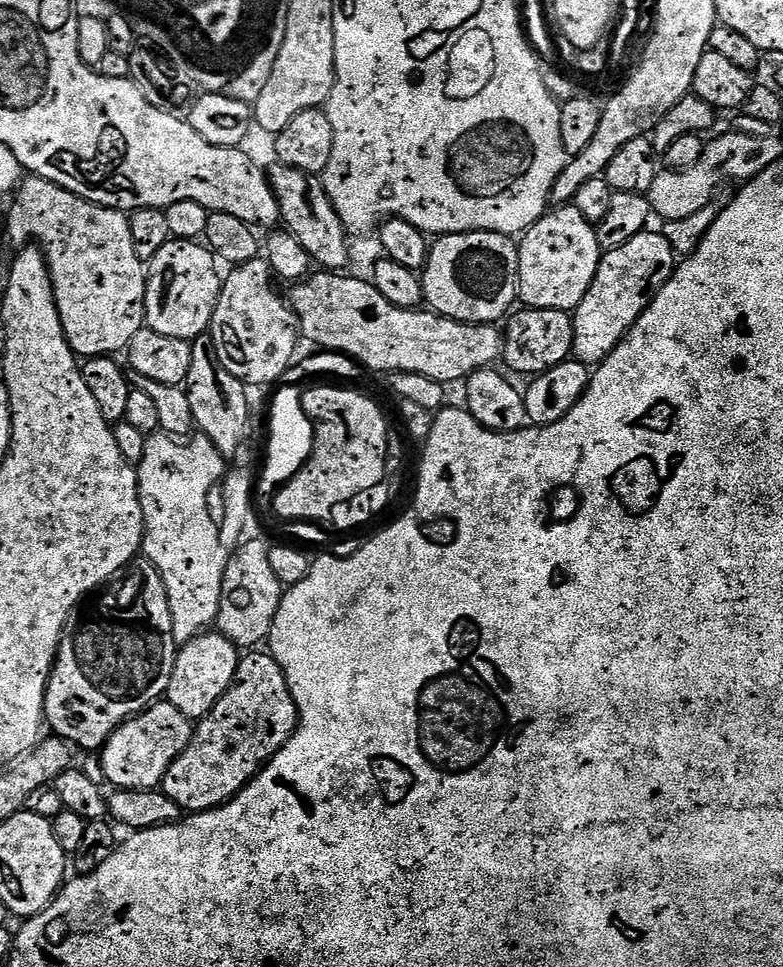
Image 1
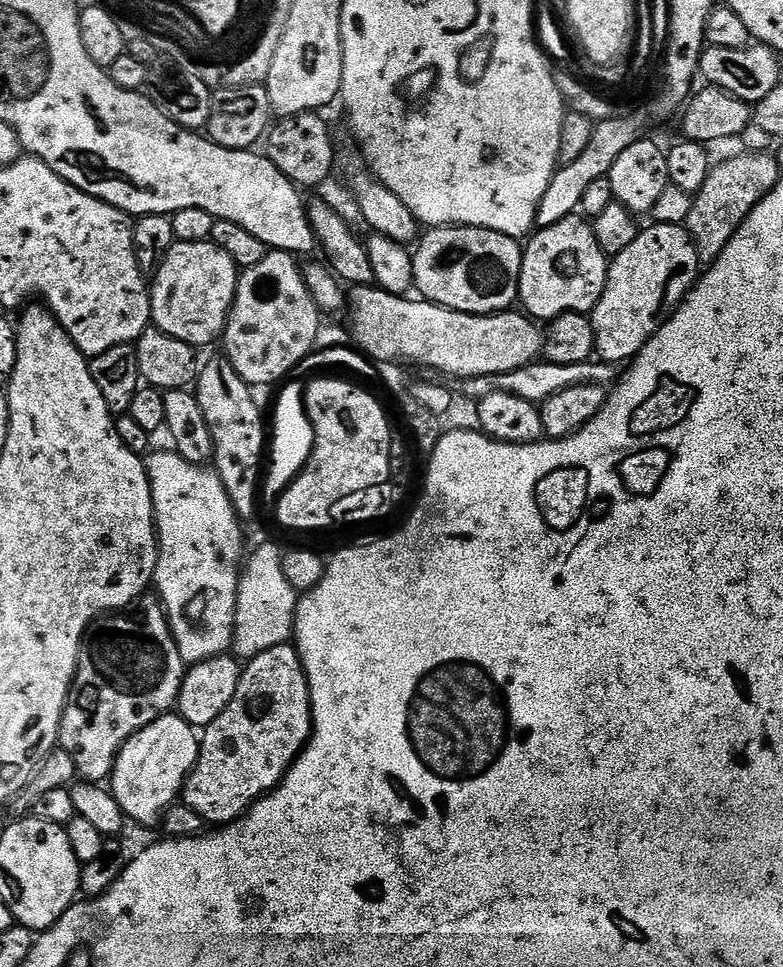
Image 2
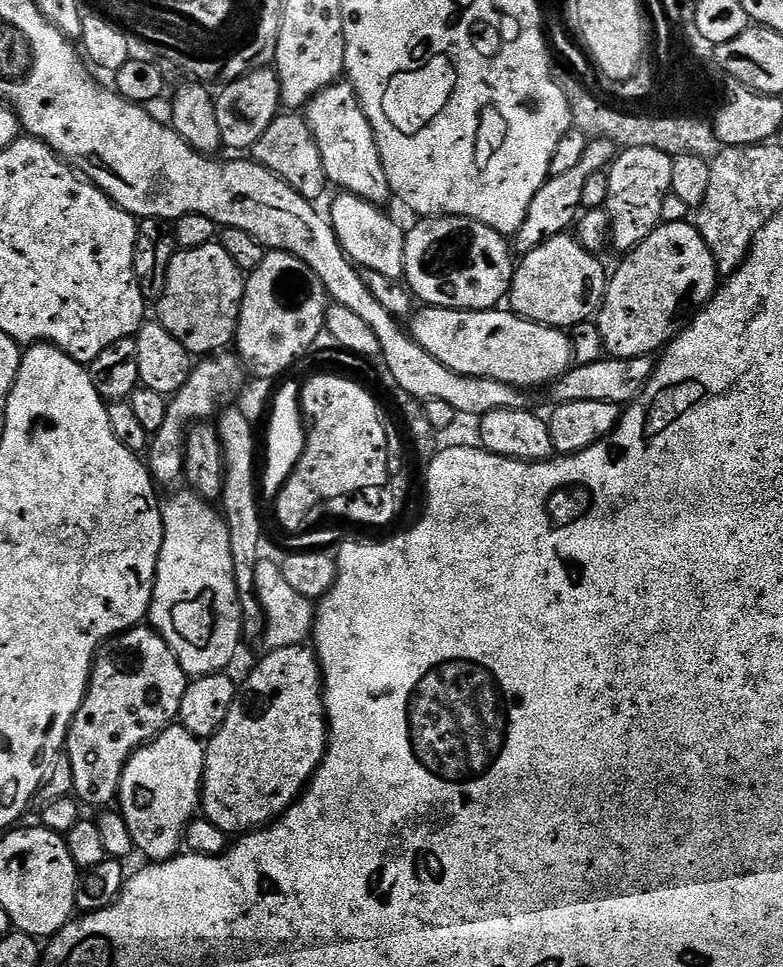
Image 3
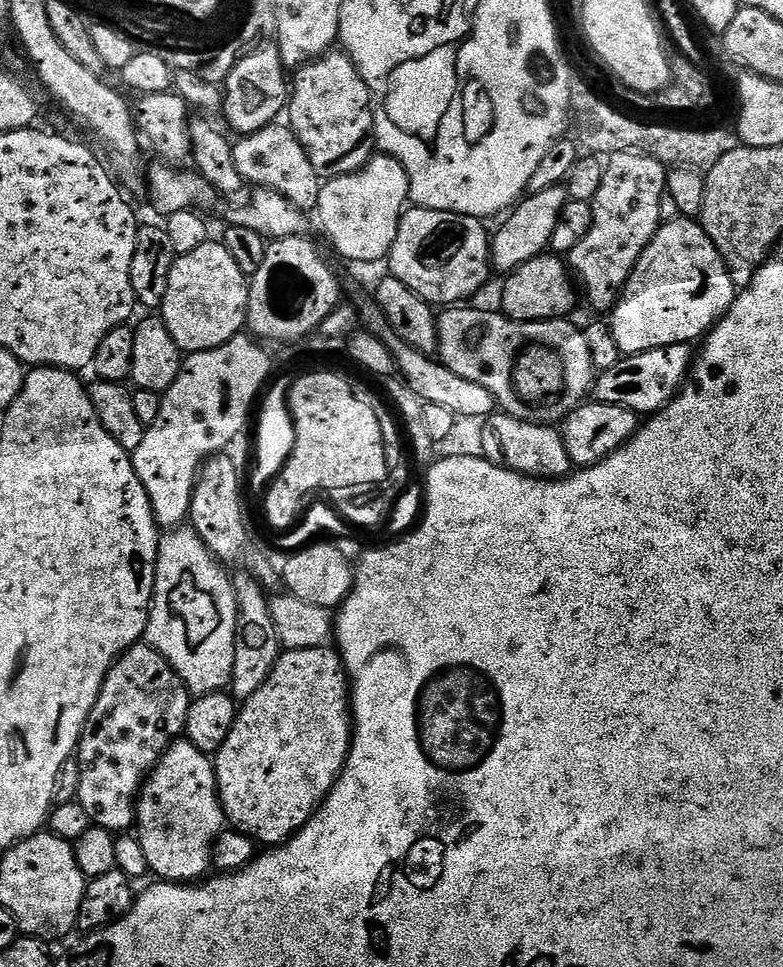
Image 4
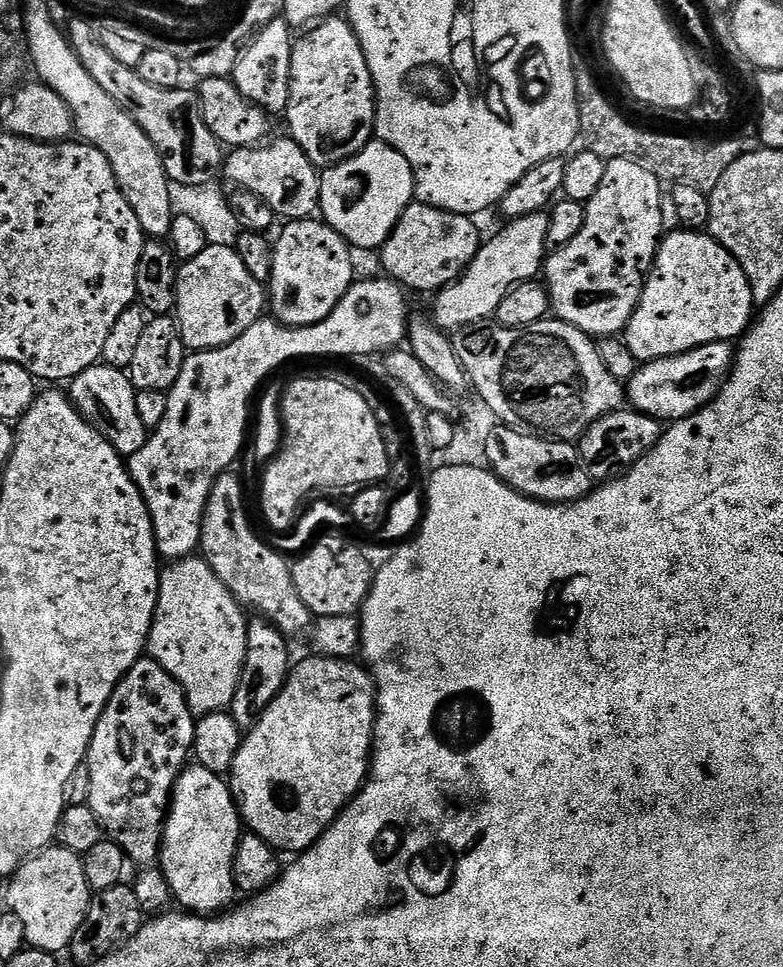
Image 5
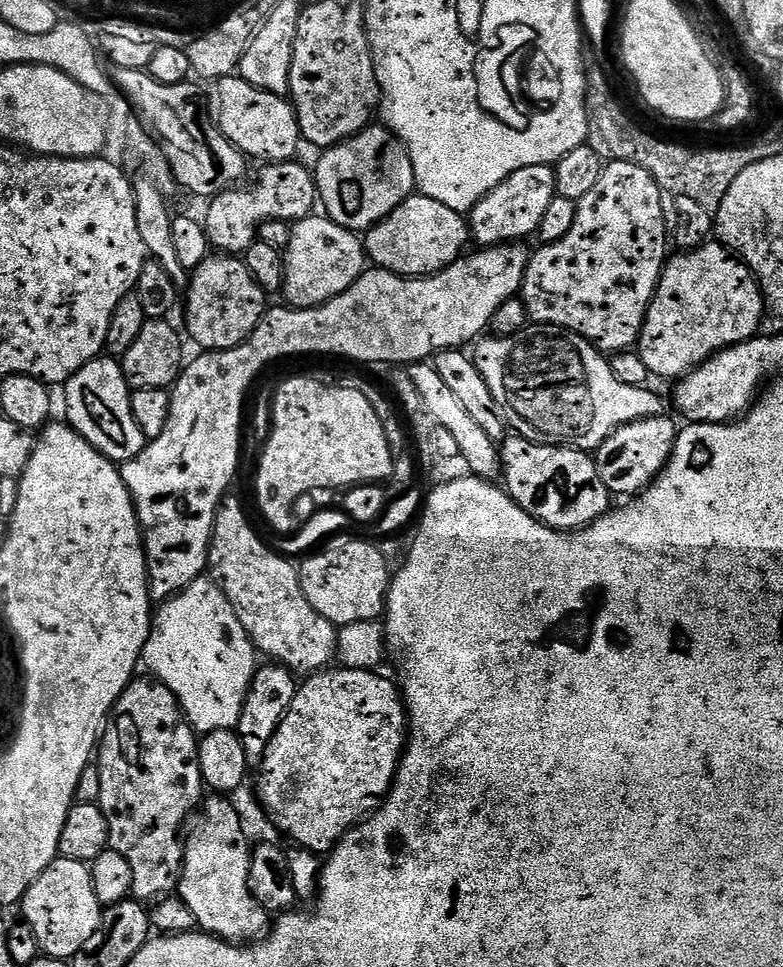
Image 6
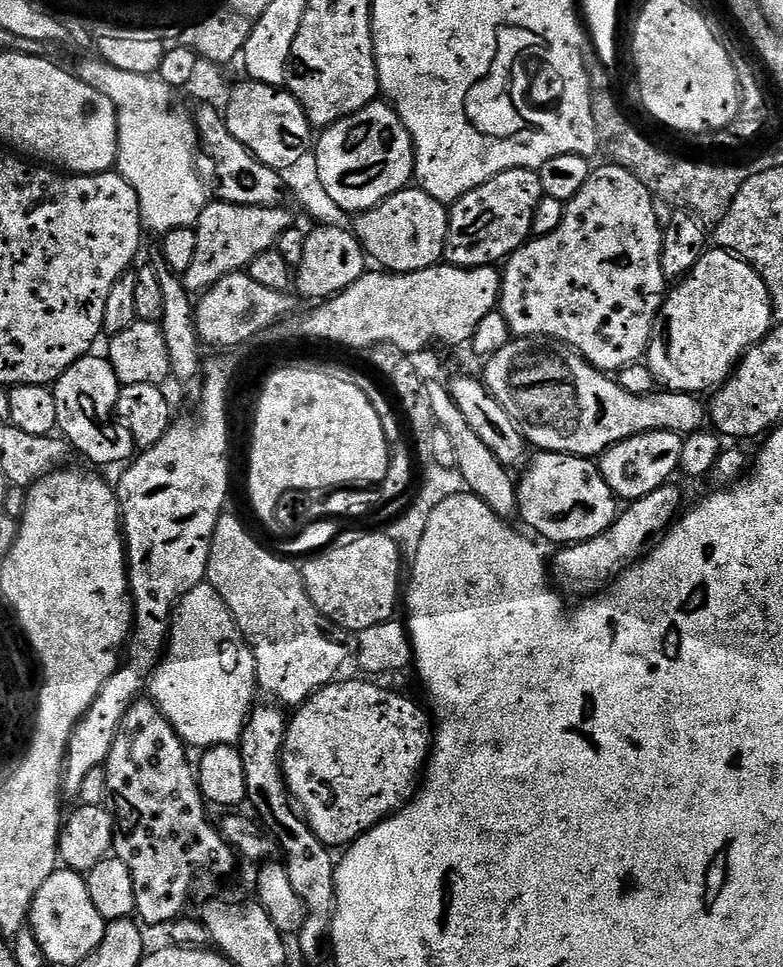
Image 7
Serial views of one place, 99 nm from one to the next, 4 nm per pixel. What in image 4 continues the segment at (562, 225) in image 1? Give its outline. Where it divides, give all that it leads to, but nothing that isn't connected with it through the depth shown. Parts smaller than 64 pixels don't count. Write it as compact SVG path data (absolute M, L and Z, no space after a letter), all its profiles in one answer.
M555 254L535 256L520 268L514 269L504 284L499 307L511 320L555 320L569 315L578 300L578 288L569 265Z

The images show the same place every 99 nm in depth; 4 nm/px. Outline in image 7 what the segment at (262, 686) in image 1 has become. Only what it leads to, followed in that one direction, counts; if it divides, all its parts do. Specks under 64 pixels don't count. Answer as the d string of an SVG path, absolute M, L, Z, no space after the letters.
M341 679L339 682L330 683L325 688L316 691L305 704L293 711L288 720L288 732L284 736L284 750L280 753L280 765L284 767L284 781L288 784L289 792L292 793L297 805L302 809L304 819L308 821L314 834L332 850L340 850L351 844L364 832L369 832L381 820L386 820L392 813L399 812L416 795L418 781L425 771L434 735L433 729L430 727L429 713L427 711L424 713L414 701L407 700L406 697L399 696L398 693L391 692L388 688L379 688L376 685L379 683L373 682L371 679L360 679L364 680Z

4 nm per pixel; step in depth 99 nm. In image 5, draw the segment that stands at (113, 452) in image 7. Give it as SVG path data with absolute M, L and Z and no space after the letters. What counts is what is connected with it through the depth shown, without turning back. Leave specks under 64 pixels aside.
M97 362L92 367L82 370L70 382L70 399L81 414L86 418L110 446L121 456L127 458L134 455L147 442L150 430L142 426L142 421L138 419L138 402L136 401L136 387L132 384L132 379L123 368L112 368L106 363Z

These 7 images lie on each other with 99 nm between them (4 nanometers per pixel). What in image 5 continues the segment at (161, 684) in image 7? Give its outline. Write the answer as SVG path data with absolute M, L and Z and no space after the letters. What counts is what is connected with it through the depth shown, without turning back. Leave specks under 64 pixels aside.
M185 558L175 561L161 571L160 597L156 603L156 613L152 619L146 652L182 686L193 716L199 718L211 712L231 709L234 690L238 686L238 674L242 674L246 658L247 633L248 620L245 609L232 597L230 590L222 586L218 574L214 574L207 560Z

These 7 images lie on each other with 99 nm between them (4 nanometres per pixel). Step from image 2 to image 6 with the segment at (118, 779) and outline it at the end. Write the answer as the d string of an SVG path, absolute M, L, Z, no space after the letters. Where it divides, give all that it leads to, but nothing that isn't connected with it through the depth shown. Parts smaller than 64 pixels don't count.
M212 799L216 800L205 803L195 813L192 829L191 824L187 829L182 844L182 867L178 872L178 898L194 914L199 931L229 942L252 942L257 939L256 931L269 923L270 916L248 893L250 840L244 837L240 820L232 813L231 806L223 804L220 801L223 799Z

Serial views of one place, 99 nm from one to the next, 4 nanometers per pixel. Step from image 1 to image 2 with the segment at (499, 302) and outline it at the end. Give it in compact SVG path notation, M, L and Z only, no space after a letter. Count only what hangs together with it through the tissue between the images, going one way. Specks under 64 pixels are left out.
M432 226L421 235L414 248L414 288L431 304L450 310L475 316L507 312L520 295L523 257L521 241L515 236L498 234L489 228Z

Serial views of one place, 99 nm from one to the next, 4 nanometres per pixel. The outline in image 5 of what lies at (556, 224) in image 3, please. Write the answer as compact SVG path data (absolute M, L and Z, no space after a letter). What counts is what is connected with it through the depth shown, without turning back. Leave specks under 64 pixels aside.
M535 212L507 221L501 232L485 239L470 266L452 284L435 293L431 319L437 328L455 330L495 317L502 298L520 284L535 281L541 275L548 247L548 212Z

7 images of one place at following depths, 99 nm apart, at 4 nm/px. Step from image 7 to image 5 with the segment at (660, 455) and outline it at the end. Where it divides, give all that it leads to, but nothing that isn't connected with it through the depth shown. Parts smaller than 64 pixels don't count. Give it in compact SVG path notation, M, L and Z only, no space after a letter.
M635 410L624 411L607 412L602 418L598 418L598 422L588 425L578 441L580 461L593 481L607 481L617 470L631 468L660 440L661 421Z

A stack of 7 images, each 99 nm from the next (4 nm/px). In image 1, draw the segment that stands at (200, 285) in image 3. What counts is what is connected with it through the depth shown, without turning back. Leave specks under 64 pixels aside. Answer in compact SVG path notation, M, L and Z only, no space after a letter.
M169 238L162 250L154 254L154 258L147 265L148 289L146 290L147 327L153 328L158 334L166 334L166 338L182 338L189 342L197 336L205 335L212 327L214 312L218 306L220 289L222 287L222 272L216 269L218 257L212 249L194 240L178 240Z

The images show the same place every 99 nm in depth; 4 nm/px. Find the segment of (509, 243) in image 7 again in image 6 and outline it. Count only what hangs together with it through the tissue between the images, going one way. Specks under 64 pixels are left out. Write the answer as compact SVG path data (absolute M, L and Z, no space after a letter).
M542 164L534 166L526 166L522 170L514 170L514 174L510 174L510 178L506 178L497 188L488 193L475 204L470 213L470 232L471 235L477 236L484 246L495 246L505 242L520 242L531 234L539 233L540 223L543 215L546 214L547 207L550 202L557 196L555 188L555 174L553 172L553 165Z

